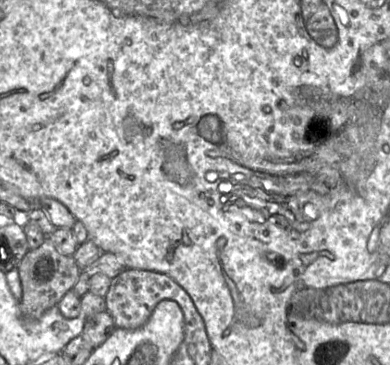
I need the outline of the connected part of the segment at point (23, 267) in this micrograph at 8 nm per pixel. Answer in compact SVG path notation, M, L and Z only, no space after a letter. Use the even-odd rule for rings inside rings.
M50 236L40 247L29 250L18 262L17 268L22 284L20 311L24 322L37 321L48 309L58 305L64 295L73 289L81 274L73 255L61 254Z

